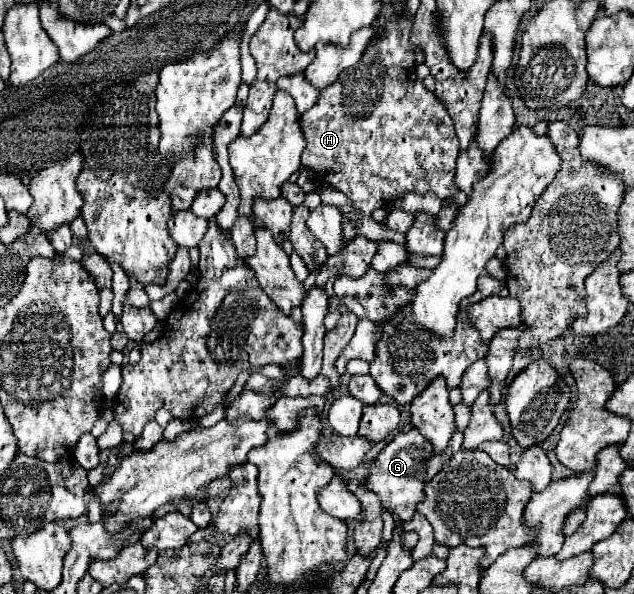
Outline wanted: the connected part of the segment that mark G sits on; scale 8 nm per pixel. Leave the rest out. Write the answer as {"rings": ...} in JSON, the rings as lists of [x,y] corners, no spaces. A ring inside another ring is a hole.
{"rings":[[[415,429],[401,431],[377,455],[375,463],[369,469],[369,477],[365,479],[365,487],[381,499],[383,511],[393,513],[397,521],[405,523],[413,517],[417,503],[423,501],[423,495],[425,495],[423,479],[425,479],[429,459],[431,459],[431,443],[427,443],[427,439],[423,439],[423,435],[419,435],[419,431]]]}

